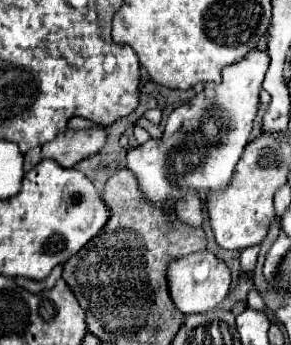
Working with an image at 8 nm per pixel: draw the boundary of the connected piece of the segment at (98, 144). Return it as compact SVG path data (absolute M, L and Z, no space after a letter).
M95 127L91 131L59 133L51 143L43 143L25 153L25 171L35 167L41 159L53 159L61 167L73 167L89 155L95 155L105 145L105 129Z

